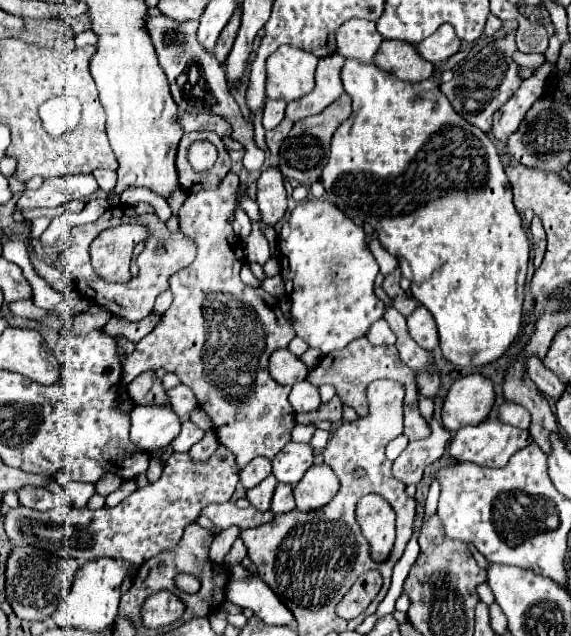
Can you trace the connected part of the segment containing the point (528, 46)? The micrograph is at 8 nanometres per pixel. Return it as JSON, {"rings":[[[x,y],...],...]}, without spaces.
{"rings":[[[518,17],[516,47],[522,53],[544,53],[548,47],[548,31],[542,23],[532,23],[526,17]]]}

